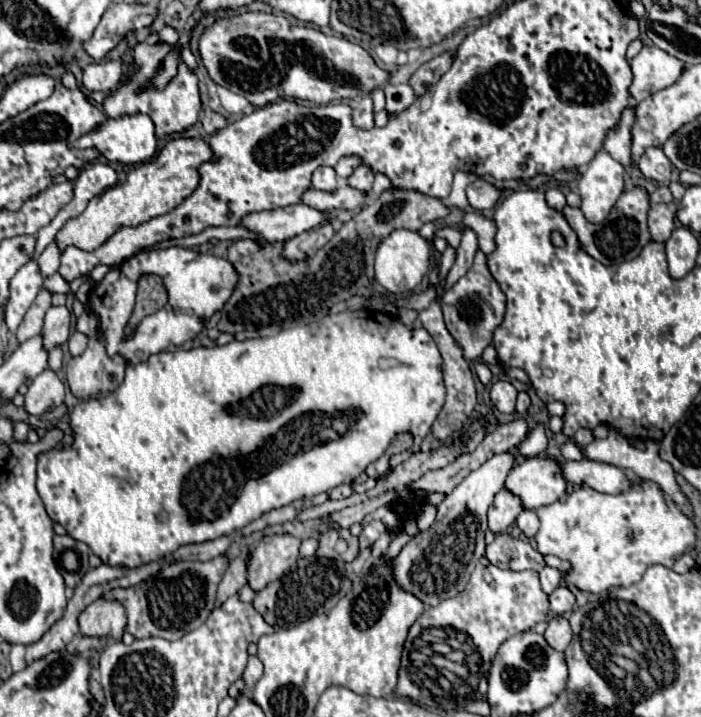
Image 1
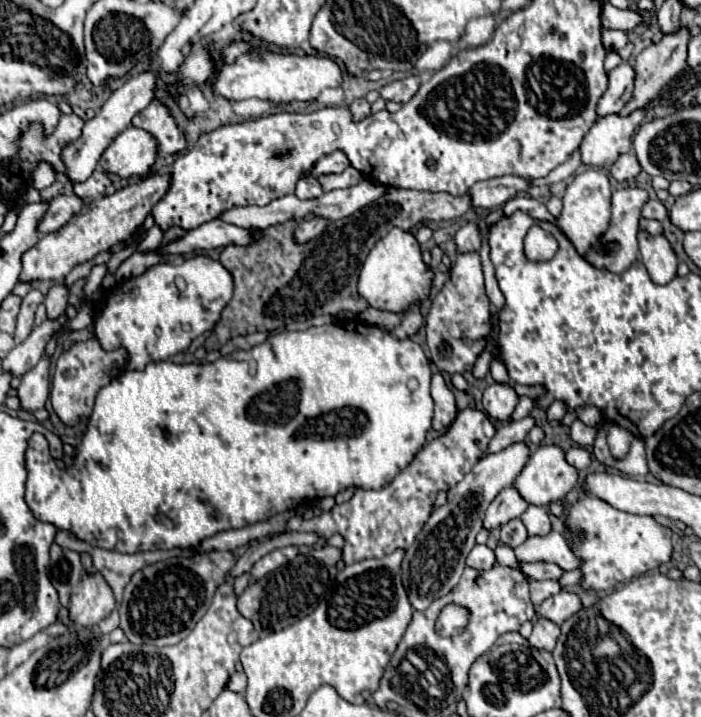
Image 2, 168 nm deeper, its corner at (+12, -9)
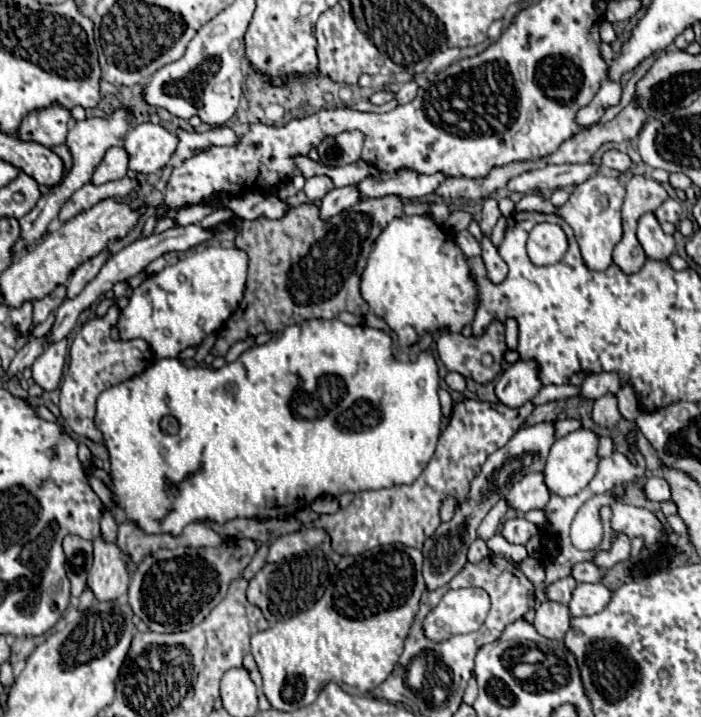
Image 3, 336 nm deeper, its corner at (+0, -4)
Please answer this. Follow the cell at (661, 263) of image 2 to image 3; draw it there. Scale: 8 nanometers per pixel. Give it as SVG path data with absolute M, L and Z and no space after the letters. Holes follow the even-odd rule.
M646 213L638 221L638 241L642 243L646 255L656 261L666 261L676 251L676 241L672 235L666 235L656 221L654 213Z

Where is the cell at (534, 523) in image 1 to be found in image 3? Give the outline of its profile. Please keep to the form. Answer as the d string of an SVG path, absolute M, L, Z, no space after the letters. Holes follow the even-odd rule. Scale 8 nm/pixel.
M522 515L514 517L514 519L508 519L502 527L502 535L514 545L524 545L536 531L538 531L538 527Z

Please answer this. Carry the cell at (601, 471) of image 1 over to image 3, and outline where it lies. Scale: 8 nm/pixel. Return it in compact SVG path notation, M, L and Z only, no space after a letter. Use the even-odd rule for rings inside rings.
M648 477L644 483L644 495L648 501L658 501L658 503L674 503L672 501L672 489L664 477Z

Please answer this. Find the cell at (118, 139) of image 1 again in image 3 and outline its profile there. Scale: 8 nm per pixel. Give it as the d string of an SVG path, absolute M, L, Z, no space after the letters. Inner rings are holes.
M154 123L136 125L124 141L124 149L130 157L130 169L144 175L162 169L170 161L176 145L178 137Z

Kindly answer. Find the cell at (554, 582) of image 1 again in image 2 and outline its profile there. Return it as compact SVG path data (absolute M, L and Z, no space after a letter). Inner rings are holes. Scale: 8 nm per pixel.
M532 580L532 582L530 582L530 596L532 596L532 604L534 604L534 606L538 606L538 604L542 604L546 598L550 598L550 596L558 594L560 590L562 590L562 586L560 586L560 582L558 582L558 580L542 580L542 582Z

